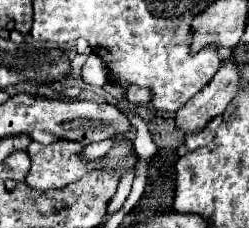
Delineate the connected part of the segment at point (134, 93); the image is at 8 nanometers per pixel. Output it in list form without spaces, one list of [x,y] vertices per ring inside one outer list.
[[[135,88],[127,90],[127,100],[133,104],[149,104],[149,96],[151,96],[151,92],[147,92],[147,90],[135,90]]]

